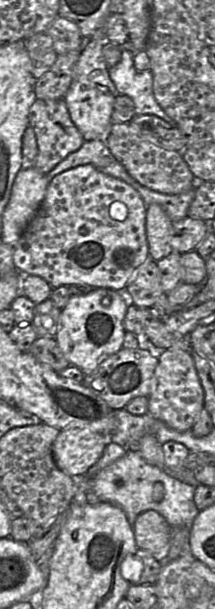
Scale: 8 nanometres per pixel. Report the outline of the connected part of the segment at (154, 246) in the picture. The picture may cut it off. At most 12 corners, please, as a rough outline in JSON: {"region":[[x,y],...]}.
{"region":[[158,204],[147,206],[150,258],[173,252],[173,221]]}

